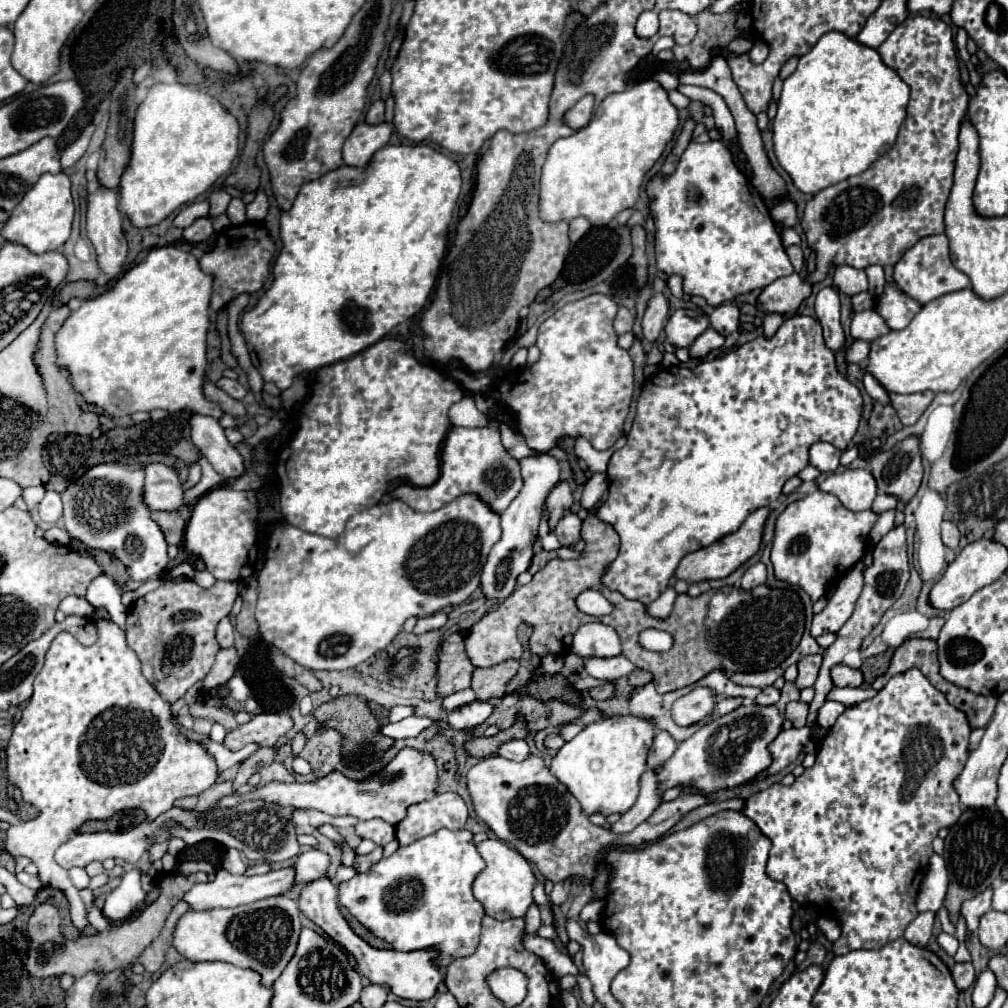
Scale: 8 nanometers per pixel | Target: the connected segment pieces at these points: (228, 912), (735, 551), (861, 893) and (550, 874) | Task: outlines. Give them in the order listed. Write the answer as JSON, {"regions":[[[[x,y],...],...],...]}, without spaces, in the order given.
{"regions":[[[[278,895],[230,909],[190,909],[178,919],[172,945],[188,961],[226,961],[236,967],[250,967],[262,975],[262,985],[270,987],[292,959],[300,929],[298,903]]],[[[764,507],[764,509],[758,509],[754,511],[744,523],[742,527],[736,531],[736,533],[730,533],[726,537],[722,537],[720,541],[714,541],[712,545],[704,547],[704,549],[698,549],[694,553],[688,553],[678,569],[676,569],[676,579],[682,579],[686,583],[700,583],[700,581],[710,581],[710,579],[722,579],[726,575],[730,575],[734,569],[738,569],[742,563],[746,563],[758,549],[760,549],[760,543],[762,543],[762,529],[764,529],[764,521],[768,517],[770,509]]],[[[908,669],[904,673],[894,675],[886,683],[886,687],[882,691],[878,691],[876,697],[848,707],[836,719],[836,723],[830,727],[828,735],[824,737],[824,741],[818,749],[814,767],[806,769],[804,775],[798,777],[790,787],[780,787],[780,783],[774,783],[768,789],[754,793],[752,797],[746,799],[742,813],[746,817],[750,817],[760,827],[760,831],[766,837],[770,837],[770,841],[772,841],[772,851],[770,851],[770,859],[768,859],[768,869],[766,869],[768,877],[774,881],[782,881],[788,887],[788,893],[794,901],[798,901],[802,905],[806,905],[806,903],[818,905],[824,913],[830,915],[830,919],[840,923],[842,935],[838,941],[834,941],[834,947],[832,947],[834,955],[844,955],[844,953],[850,953],[856,949],[880,949],[886,943],[900,939],[904,935],[906,925],[912,919],[916,919],[918,909],[916,909],[914,901],[918,895],[918,887],[926,875],[928,859],[934,853],[932,841],[942,827],[952,827],[962,813],[960,797],[954,789],[954,781],[962,773],[966,759],[968,759],[968,737],[970,737],[970,725],[968,725],[966,715],[962,711],[956,711],[946,701],[946,697],[930,685],[930,681],[922,675],[920,669]]],[[[500,755],[484,757],[466,773],[466,785],[478,819],[484,821],[498,839],[532,861],[542,877],[548,877],[552,883],[568,879],[588,883],[596,875],[600,853],[616,847],[636,849],[658,841],[682,819],[682,815],[708,803],[700,793],[680,795],[670,803],[662,803],[656,813],[632,833],[612,833],[610,829],[596,827],[588,821],[580,803],[550,773],[540,755],[528,755],[524,761],[510,761]]]]}

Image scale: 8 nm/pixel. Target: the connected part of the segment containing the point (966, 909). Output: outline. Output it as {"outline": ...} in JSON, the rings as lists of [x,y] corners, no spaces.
{"outline":[[[992,887],[984,889],[984,891],[978,893],[976,897],[966,899],[966,901],[962,903],[962,915],[964,915],[966,925],[968,925],[970,931],[976,931],[976,929],[978,929],[980,917],[992,909],[990,903],[992,903]]]}

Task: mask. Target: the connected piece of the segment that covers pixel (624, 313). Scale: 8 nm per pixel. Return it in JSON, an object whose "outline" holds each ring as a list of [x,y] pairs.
{"outline":[[[620,307],[618,313],[616,313],[616,319],[614,319],[614,331],[616,331],[618,335],[622,335],[622,333],[632,331],[632,325],[634,325],[634,315],[632,315],[632,311],[628,311],[626,307]]]}

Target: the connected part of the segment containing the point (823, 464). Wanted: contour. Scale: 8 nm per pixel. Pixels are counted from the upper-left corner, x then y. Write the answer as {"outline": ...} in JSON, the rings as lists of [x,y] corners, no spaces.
{"outline":[[[814,443],[808,451],[808,461],[812,461],[812,465],[822,471],[822,473],[832,473],[838,469],[840,465],[840,455],[842,451],[836,449],[832,443]]]}

